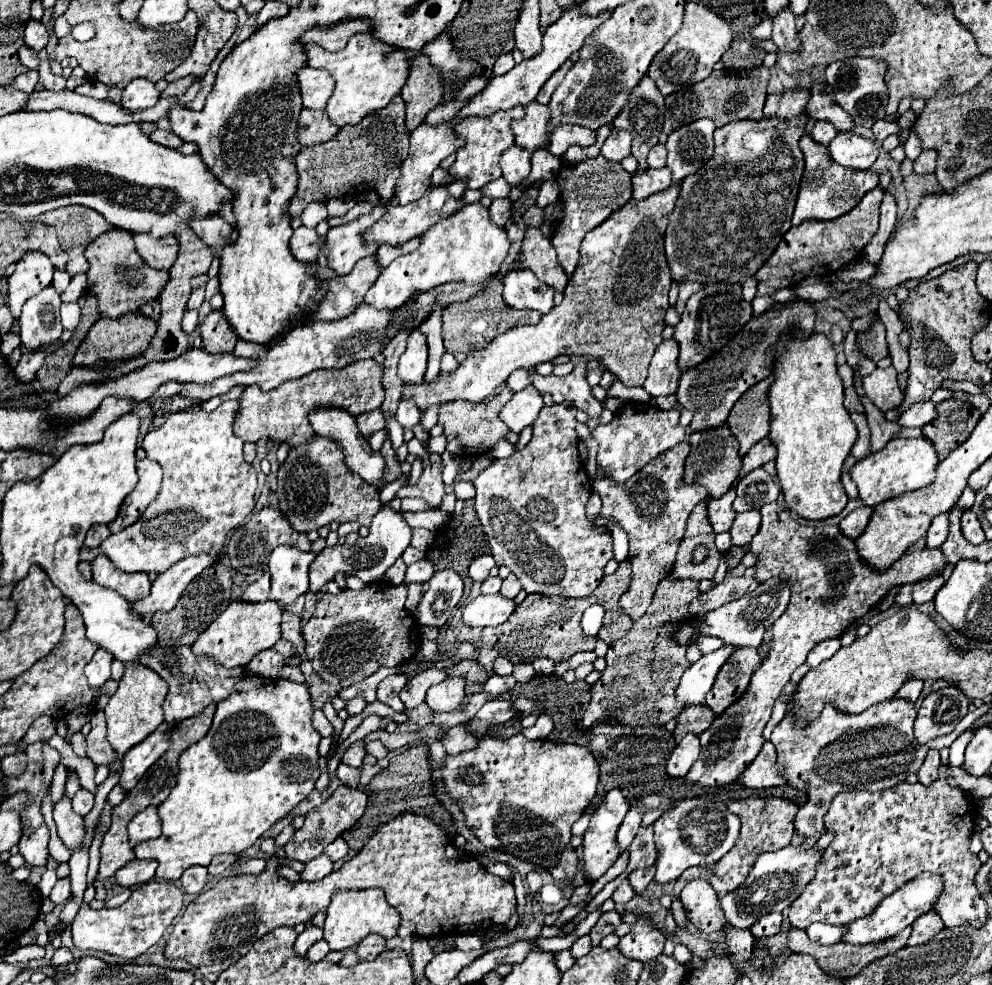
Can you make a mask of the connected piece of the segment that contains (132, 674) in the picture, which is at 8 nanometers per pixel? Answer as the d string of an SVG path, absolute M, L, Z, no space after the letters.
M126 664L126 672L118 684L118 692L110 698L108 706L104 708L108 724L108 742L120 756L124 756L124 752L142 742L164 722L162 704L166 694L168 694L168 684L154 670L150 670L148 666Z

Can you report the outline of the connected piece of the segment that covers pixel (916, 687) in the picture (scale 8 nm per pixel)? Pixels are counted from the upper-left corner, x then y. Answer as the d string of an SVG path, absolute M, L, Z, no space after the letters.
M908 680L908 682L896 692L896 696L902 698L902 700L916 702L918 696L920 696L920 692L922 692L922 686L924 686L924 682L920 682L920 680Z

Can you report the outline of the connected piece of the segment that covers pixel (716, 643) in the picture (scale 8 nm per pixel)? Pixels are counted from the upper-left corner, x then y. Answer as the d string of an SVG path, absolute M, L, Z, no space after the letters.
M700 636L697 640L697 647L700 648L700 651L703 654L707 654L717 650L718 648L723 646L723 641L719 638L715 637L707 637L707 636Z

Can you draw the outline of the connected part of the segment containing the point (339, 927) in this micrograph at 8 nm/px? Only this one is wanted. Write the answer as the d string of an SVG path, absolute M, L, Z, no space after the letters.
M366 888L366 890L338 890L332 896L332 902L326 912L324 924L324 940L328 942L330 950L350 950L358 946L368 934L380 934L386 938L394 938L398 930L398 912L386 902L382 888Z

